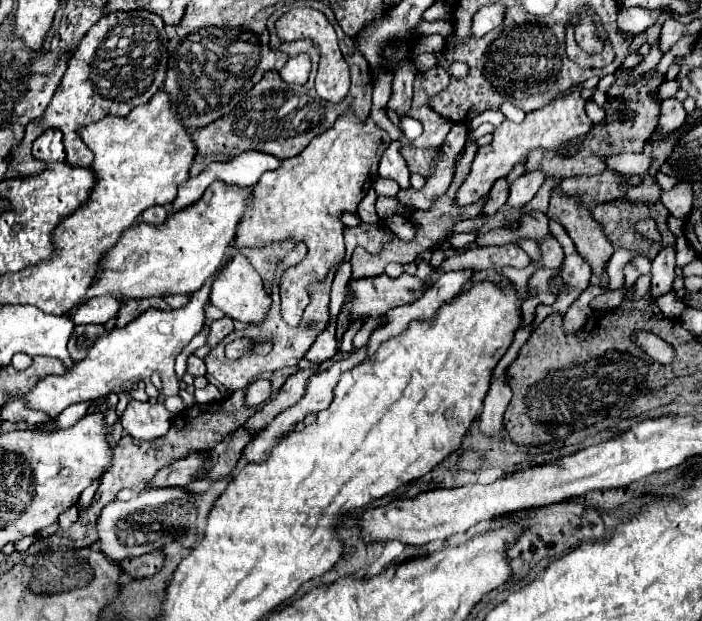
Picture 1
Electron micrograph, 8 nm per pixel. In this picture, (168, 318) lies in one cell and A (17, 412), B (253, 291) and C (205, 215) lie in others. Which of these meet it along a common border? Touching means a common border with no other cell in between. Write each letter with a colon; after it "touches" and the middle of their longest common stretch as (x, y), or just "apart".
A: touches (34, 409)
B: touches (210, 288)
C: touches (202, 285)

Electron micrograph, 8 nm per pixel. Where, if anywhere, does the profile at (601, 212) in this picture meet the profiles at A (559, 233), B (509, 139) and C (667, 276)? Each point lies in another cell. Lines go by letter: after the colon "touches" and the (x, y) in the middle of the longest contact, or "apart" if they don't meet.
A: apart
B: apart
C: touches (661, 248)

